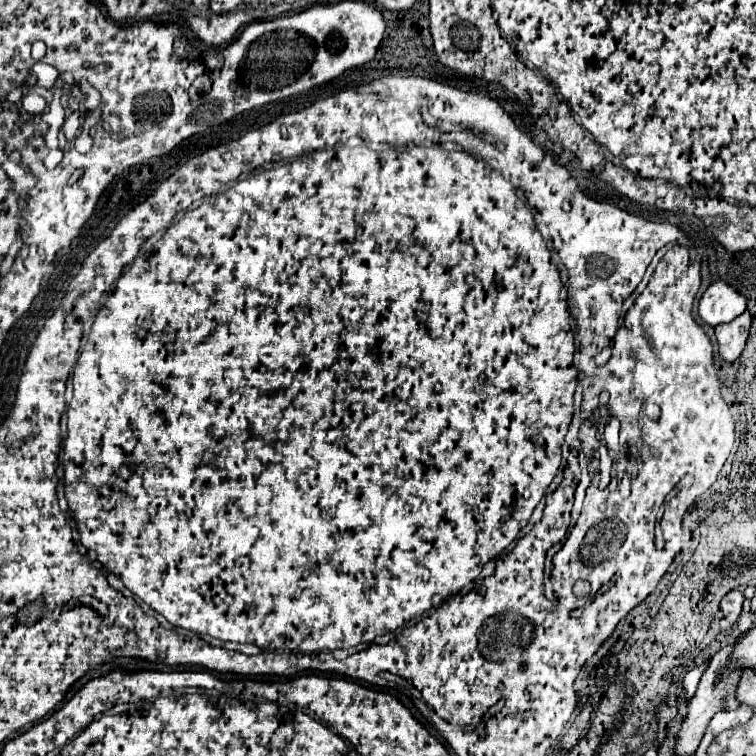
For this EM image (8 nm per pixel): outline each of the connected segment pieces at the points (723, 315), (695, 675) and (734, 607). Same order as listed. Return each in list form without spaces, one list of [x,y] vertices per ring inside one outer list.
[[[718,280],[710,284],[710,288],[704,292],[698,310],[700,318],[706,324],[718,326],[722,322],[730,322],[732,318],[740,316],[746,310],[746,296],[742,296],[730,284]]]
[[[708,658],[706,662],[702,662],[700,666],[694,666],[692,670],[688,670],[688,672],[686,672],[686,676],[684,676],[684,680],[682,680],[682,688],[684,688],[682,698],[684,698],[686,702],[694,696],[700,682],[700,678],[702,678],[702,674],[706,672],[708,664],[710,664],[710,658]]]
[[[732,590],[732,592],[728,592],[728,594],[722,598],[720,610],[722,610],[724,618],[726,618],[730,624],[734,624],[736,618],[740,616],[740,612],[742,612],[742,602],[744,602],[744,594],[738,592],[738,590]]]

